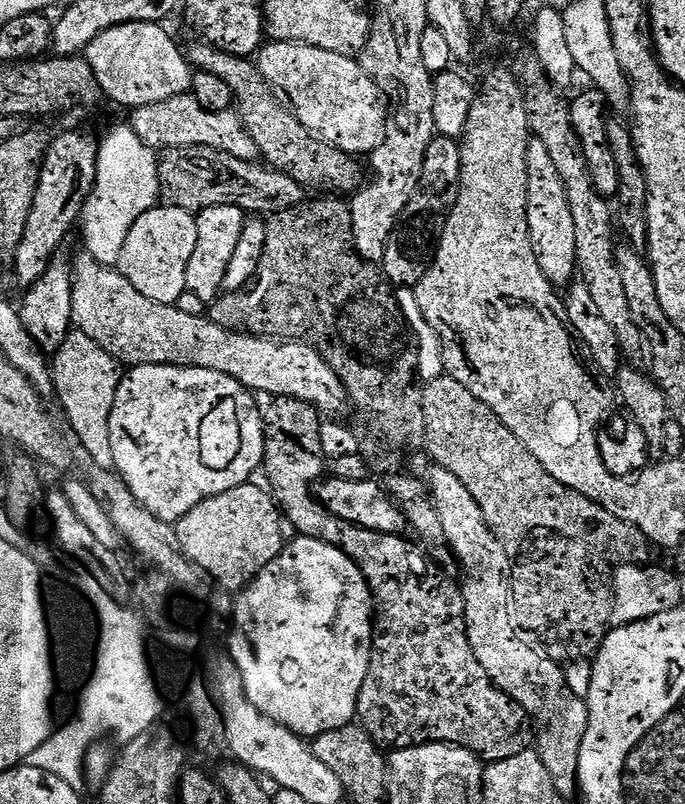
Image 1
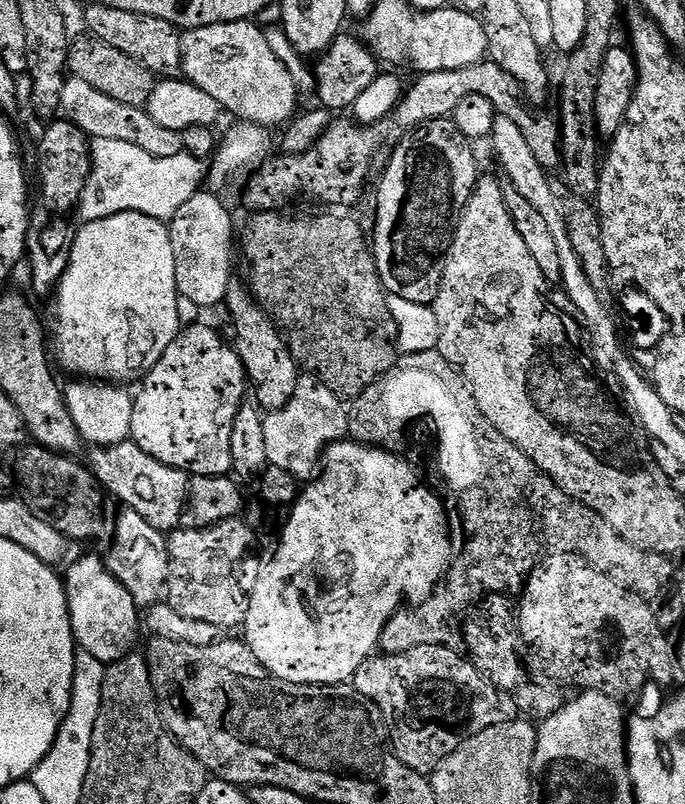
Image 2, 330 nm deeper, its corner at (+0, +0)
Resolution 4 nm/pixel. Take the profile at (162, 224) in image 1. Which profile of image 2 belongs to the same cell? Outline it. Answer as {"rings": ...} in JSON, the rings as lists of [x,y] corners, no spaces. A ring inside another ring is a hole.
{"rings":[[[141,212],[114,214],[110,218],[81,223],[77,227],[72,252],[69,254],[69,264],[54,293],[54,300],[56,300],[56,352],[54,348],[54,356],[55,359],[56,356],[60,359],[60,364],[66,371],[77,372],[75,374],[77,377],[87,378],[89,381],[124,382],[122,380],[136,379],[139,381],[160,361],[162,354],[166,354],[170,342],[174,342],[174,338],[182,330],[182,323],[180,324],[182,297],[176,290],[174,246],[170,242],[168,230],[169,225],[165,221],[155,220]]]}

